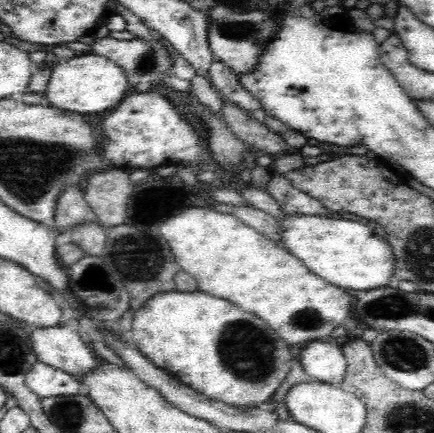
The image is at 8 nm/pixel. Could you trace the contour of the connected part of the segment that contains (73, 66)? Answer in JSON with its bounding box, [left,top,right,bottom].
[44,53,128,115]

